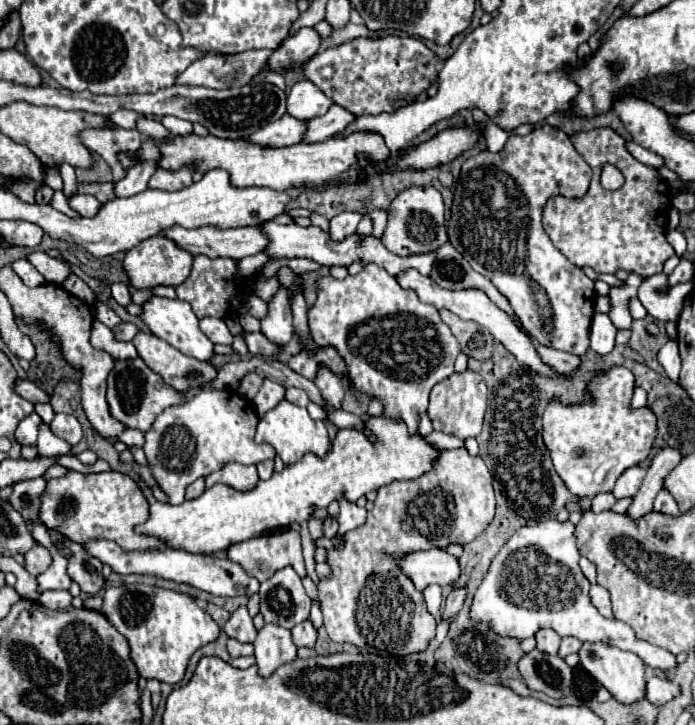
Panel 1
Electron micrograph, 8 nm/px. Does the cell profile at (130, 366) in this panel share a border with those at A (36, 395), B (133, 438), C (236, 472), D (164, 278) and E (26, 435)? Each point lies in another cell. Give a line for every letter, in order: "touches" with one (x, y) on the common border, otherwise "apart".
A: apart
B: touches (135, 428)
C: apart
D: apart
E: apart

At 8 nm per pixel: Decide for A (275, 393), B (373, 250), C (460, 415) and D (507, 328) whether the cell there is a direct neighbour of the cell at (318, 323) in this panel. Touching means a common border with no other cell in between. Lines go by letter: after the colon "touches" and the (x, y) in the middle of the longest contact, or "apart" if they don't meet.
A: apart
B: touches (382, 268)
C: touches (432, 389)
D: touches (416, 294)

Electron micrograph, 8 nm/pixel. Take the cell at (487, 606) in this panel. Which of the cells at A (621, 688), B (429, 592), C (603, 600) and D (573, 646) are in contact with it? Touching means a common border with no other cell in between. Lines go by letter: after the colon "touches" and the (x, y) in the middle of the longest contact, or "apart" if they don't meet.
A: touches (619, 648)
B: apart
C: touches (596, 606)
D: touches (573, 636)

